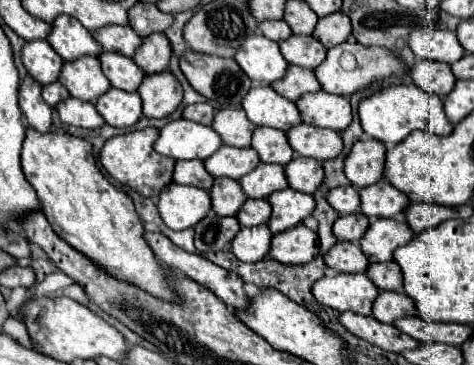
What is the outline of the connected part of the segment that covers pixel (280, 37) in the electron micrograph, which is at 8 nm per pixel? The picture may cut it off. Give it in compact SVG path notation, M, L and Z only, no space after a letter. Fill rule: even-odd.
M270 20L270 22L260 22L258 28L262 30L262 34L274 42L284 42L286 38L292 36L290 26L284 20Z

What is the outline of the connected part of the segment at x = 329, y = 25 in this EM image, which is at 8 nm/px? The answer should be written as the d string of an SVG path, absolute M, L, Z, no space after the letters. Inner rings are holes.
M334 12L328 14L326 18L320 18L312 36L318 38L326 48L332 48L346 42L350 34L352 34L350 18L344 12Z

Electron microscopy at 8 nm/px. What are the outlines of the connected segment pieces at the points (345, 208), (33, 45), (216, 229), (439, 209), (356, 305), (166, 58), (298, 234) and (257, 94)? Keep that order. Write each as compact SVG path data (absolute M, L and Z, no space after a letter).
M348 184L348 186L338 186L334 190L330 190L328 194L328 202L334 206L334 210L338 210L340 214L354 214L360 210L360 194L358 190Z
M46 40L26 42L22 50L22 62L26 70L32 74L32 78L38 80L40 84L56 82L64 66L62 56L58 56L56 50Z
M210 212L206 220L202 220L194 226L194 230L196 230L194 244L196 244L198 252L206 254L210 250L214 250L214 252L226 250L230 246L230 242L234 240L234 236L240 232L240 224L234 216L222 218L222 216Z
M410 204L404 210L404 216L406 216L406 222L412 226L412 230L416 234L422 234L422 232L426 232L432 226L438 226L438 224L442 224L446 220L458 218L458 212L456 212L456 208L450 208L450 206L446 208L446 206Z
M338 274L334 278L320 278L312 286L314 298L338 312L354 312L362 316L372 314L372 304L380 288L366 274Z
M150 34L142 40L142 46L134 54L134 62L144 70L144 74L162 74L170 68L170 58L174 50L164 34Z
M304 224L294 226L294 230L274 236L270 256L288 266L312 262L318 256L318 234Z
M272 86L252 88L246 94L242 108L248 114L250 122L256 126L270 126L288 132L292 126L298 126L302 122L294 102L282 98Z

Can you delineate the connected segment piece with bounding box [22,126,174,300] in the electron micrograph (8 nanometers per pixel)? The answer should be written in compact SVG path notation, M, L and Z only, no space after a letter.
M28 126L22 148L22 170L36 190L40 210L60 238L112 276L136 282L136 286L156 298L174 300L164 278L164 268L142 238L144 224L138 218L130 196L112 186L100 172L90 142L58 130L42 134Z

